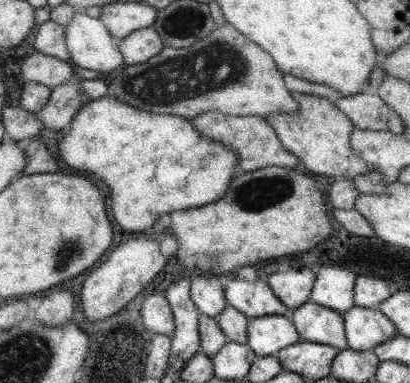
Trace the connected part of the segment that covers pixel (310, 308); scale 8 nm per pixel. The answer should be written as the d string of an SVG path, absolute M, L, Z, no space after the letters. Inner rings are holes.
M306 301L292 310L291 321L301 340L347 348L342 314L330 308Z

